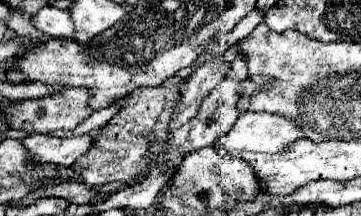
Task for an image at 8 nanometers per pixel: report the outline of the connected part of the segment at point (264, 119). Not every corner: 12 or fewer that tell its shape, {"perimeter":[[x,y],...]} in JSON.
{"perimeter":[[242,113],[216,147],[278,153],[302,139],[272,113]]}

